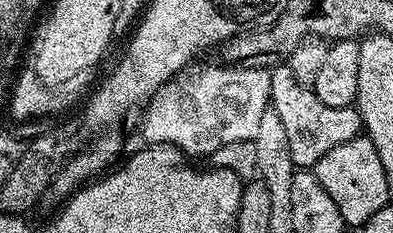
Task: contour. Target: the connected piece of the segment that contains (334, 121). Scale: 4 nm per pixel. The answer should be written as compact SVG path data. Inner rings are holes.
M279 64L271 70L271 104L270 109L277 112L281 124L289 140L289 156L297 168L314 168L317 160L329 152L329 148L337 148L345 144L345 140L360 137L363 121L354 105L333 108L329 104L321 104L317 100L314 89L302 86L293 76L290 65Z

